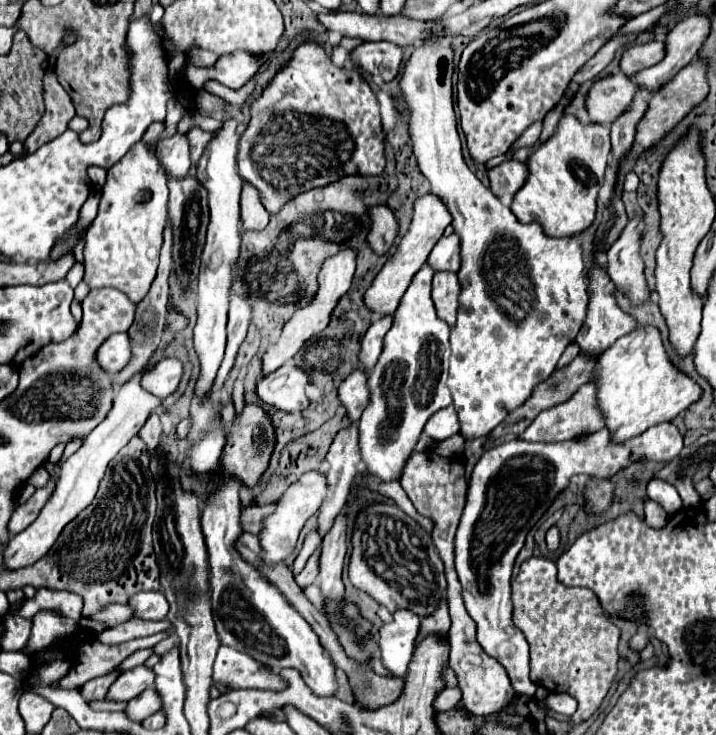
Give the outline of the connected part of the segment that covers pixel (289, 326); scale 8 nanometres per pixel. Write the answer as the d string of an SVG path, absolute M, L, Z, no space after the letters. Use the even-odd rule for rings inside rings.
M345 249L343 253L337 253L333 257L329 257L325 263L323 263L323 269L319 273L319 291L315 295L315 301L299 311L295 311L295 315L285 323L283 327L283 333L279 337L277 343L273 343L267 353L263 355L263 373L269 375L273 371L277 371L283 363L287 363L289 359L293 359L299 349L317 333L321 333L329 321L331 321L331 315L333 315L333 309L337 307L337 301L351 289L351 281L353 281L353 273L355 273L355 251L353 249Z

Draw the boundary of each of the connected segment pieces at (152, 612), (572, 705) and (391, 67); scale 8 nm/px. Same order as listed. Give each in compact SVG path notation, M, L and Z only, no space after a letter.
M161 591L137 593L137 597L133 597L129 605L135 611L135 617L139 617L139 619L161 621L169 613L169 603Z
M551 692L546 698L546 703L552 711L565 716L571 716L577 709L577 701L561 692Z
M369 41L353 51L353 61L371 75L379 75L385 83L393 81L401 69L403 49L387 41Z

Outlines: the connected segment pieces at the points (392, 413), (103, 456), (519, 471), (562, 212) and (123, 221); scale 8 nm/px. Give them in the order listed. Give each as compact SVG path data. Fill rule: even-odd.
M425 263L413 277L401 305L395 311L393 327L385 335L383 353L369 375L367 385L371 389L371 403L359 421L359 447L367 471L381 481L401 477L427 419L439 409L451 405L451 393L445 385L451 353L451 329L435 313L431 299L433 275L435 269Z
M141 369L133 379L129 379L125 385L121 385L121 389L117 391L115 399L113 399L113 407L109 411L109 415L85 437L83 445L79 447L77 453L73 453L63 465L61 465L61 477L47 501L47 505L41 509L39 517L21 533L17 533L15 537L9 539L7 549L3 551L3 563L7 571L13 569L21 569L21 567L29 567L35 561L39 561L57 541L59 533L63 531L63 527L73 521L85 507L91 505L99 481L105 475L105 469L109 465L109 461L117 455L117 451L127 445L127 441L131 437L135 437L141 429L141 425L145 425L149 413L153 413L159 405L161 405L161 397L153 397L149 391L145 391L141 387L141 377L143 377Z
M661 423L661 425L649 427L645 433L641 433L641 437L633 437L633 441L625 441L625 445L609 445L609 429L607 428L602 428L590 435L584 439L569 439L561 443L529 443L519 439L501 443L487 449L471 473L467 503L465 503L461 523L455 535L455 567L459 573L459 581L463 585L465 609L477 625L477 641L487 655L497 659L507 669L517 695L533 697L537 691L537 685L529 679L529 645L525 641L525 635L511 621L511 615L513 615L511 571L529 529L543 517L543 513L549 509L555 497L569 485L573 475L588 473L589 476L611 477L617 471L641 459L655 461L655 463L671 461L683 449L683 437L673 423Z
M565 115L561 119L557 133L547 143L541 143L535 149L535 153L529 157L529 161L527 161L529 181L513 197L513 203L511 203L513 215L521 223L537 221L543 227L545 235L549 235L549 237L561 239L561 237L579 235L595 219L595 211L597 211L595 201L597 201L597 193L599 193L601 185L605 183L605 167L609 161L609 151L611 151L611 143L609 143L609 127L607 125L597 125L597 123L581 125L577 117Z
M143 141L133 145L133 149L109 169L107 183L103 185L103 195L99 201L97 217L93 219L87 239L85 239L85 281L91 289L115 287L123 291L133 303L139 303L155 279L159 265L159 249L163 243L163 229L167 221L167 177L165 167L157 161L155 149L149 149Z

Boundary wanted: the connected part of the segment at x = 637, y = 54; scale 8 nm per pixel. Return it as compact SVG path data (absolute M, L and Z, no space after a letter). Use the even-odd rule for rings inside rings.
M655 39L645 45L631 45L621 59L621 71L627 77L633 77L645 67L653 67L665 57L665 39Z

